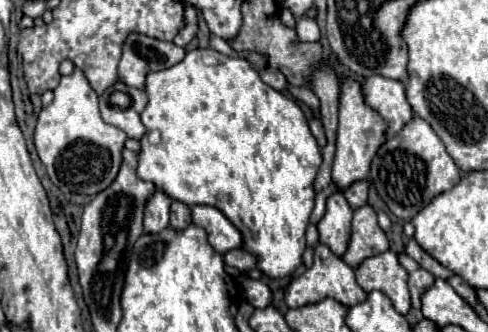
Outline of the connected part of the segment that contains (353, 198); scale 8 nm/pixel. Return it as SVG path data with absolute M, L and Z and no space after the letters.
M363 180L363 182L355 182L355 186L351 186L351 188L347 188L343 192L345 200L349 202L349 206L353 210L357 210L357 208L361 208L361 206L367 204L367 188L369 188L369 182Z

